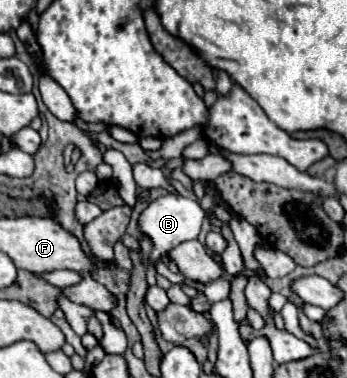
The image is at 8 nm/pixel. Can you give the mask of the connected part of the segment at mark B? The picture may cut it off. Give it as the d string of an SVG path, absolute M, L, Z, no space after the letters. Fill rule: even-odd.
M162 195L162 197L150 201L148 207L140 213L138 231L152 241L150 257L160 259L160 257L168 255L170 249L178 247L180 243L190 241L190 239L198 239L202 221L204 221L204 209L200 207L198 201L186 199L182 195Z

